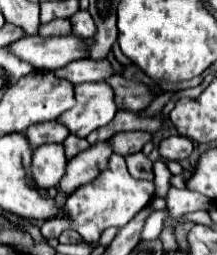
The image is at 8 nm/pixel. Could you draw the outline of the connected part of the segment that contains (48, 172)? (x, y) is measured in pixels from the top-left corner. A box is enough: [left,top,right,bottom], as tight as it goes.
[31,143,67,189]

